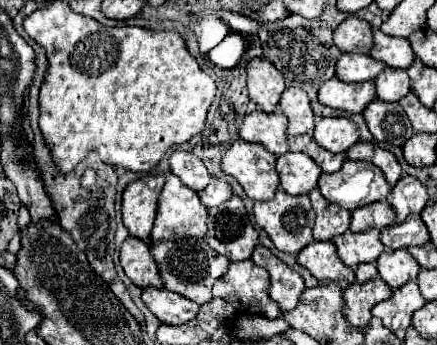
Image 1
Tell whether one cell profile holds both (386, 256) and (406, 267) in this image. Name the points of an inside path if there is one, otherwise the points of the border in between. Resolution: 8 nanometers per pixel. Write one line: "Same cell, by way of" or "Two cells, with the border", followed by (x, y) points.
Same cell, by way of (404, 269)

